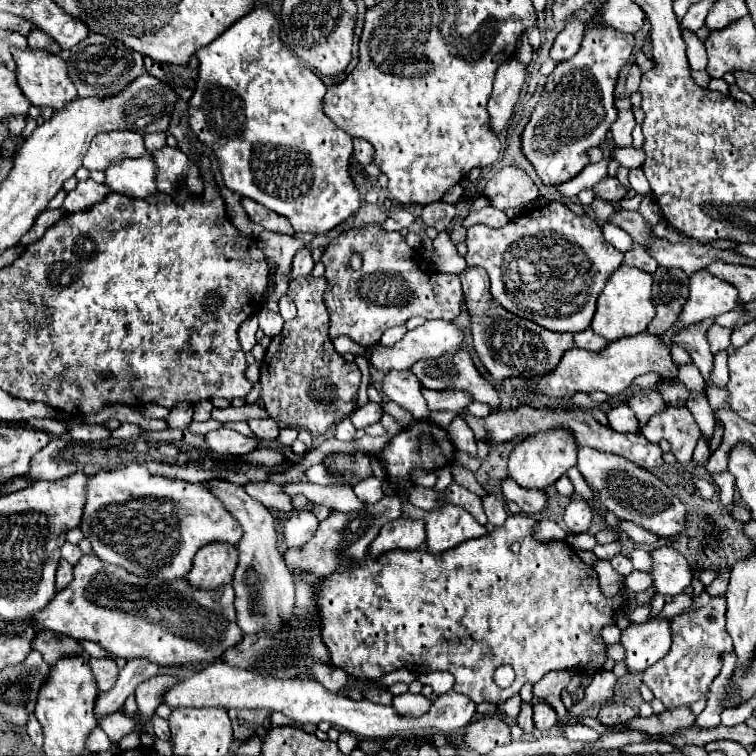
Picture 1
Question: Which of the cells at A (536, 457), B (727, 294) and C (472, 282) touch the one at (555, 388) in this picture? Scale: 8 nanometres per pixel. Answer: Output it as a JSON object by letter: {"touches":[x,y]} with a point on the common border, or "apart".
{"A":"apart","B":{"touches":[663,342]},"C":{"touches":[554,367]}}

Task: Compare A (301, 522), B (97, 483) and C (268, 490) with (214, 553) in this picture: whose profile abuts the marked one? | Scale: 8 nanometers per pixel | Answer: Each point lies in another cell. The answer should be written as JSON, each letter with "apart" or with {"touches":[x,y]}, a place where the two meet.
{"A":"apart","B":{"touches":[204,545]},"C":"apart"}

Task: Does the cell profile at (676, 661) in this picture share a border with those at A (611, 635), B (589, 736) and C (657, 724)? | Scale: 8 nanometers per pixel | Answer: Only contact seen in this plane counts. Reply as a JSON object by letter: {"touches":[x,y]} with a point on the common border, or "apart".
{"A":"apart","B":"apart","C":{"touches":[677,706]}}

